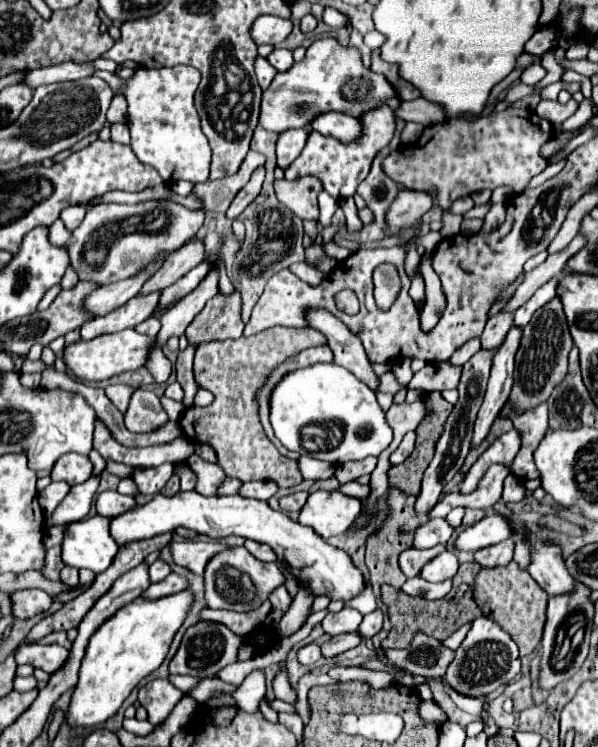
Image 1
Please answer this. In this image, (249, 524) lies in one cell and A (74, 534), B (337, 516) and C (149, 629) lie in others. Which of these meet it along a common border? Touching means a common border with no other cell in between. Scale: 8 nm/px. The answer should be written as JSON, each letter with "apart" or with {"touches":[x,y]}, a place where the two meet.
{"A":{"touches":[111,535]},"B":{"touches":[313,530]},"C":"apart"}

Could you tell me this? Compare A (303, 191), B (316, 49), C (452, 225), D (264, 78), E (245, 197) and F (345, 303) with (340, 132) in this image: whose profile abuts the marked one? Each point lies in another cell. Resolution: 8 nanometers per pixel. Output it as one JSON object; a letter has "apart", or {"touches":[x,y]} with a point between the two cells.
{"A":"apart","B":{"touches":[341,112]},"C":"apart","D":"apart","E":"apart","F":"apart"}

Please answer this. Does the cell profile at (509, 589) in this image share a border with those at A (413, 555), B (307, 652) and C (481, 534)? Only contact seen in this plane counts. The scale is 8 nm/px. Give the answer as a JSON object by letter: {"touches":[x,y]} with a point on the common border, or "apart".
{"A":"apart","B":"apart","C":"apart"}

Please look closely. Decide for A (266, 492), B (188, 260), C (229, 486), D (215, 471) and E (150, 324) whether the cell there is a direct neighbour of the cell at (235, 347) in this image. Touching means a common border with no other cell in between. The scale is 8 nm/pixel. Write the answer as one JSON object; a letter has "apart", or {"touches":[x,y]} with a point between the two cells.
{"A":{"touches":[262,480]},"B":"apart","C":{"touches":[234,477]},"D":{"touches":[222,468]},"E":"apart"}

